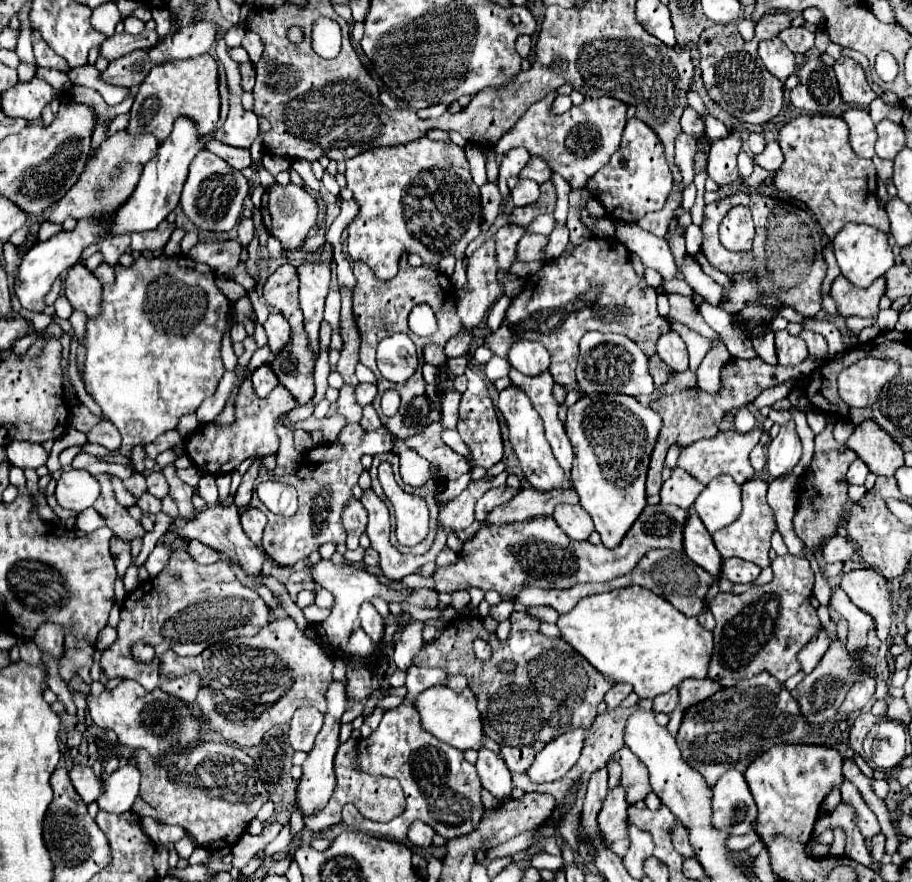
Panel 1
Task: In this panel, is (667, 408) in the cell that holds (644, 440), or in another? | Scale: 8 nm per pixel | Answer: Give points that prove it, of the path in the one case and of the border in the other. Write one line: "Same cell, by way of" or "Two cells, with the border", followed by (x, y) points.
Two cells, with the border (647, 496), (647, 471), (650, 467), (655, 443), (658, 442), (662, 429), (661, 416), (649, 407)

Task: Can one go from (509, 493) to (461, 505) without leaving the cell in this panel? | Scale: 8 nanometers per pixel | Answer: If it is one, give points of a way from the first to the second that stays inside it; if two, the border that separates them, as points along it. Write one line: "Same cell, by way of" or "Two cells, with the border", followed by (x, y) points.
Two cells, with the border (475, 521), (475, 503), (478, 502), (478, 500), (488, 490), (490, 490), (490, 488), (506, 485)

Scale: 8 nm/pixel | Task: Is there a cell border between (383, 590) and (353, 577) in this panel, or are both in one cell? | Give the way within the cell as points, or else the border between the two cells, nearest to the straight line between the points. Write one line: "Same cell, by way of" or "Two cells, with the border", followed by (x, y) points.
Same cell, by way of (367, 586)

